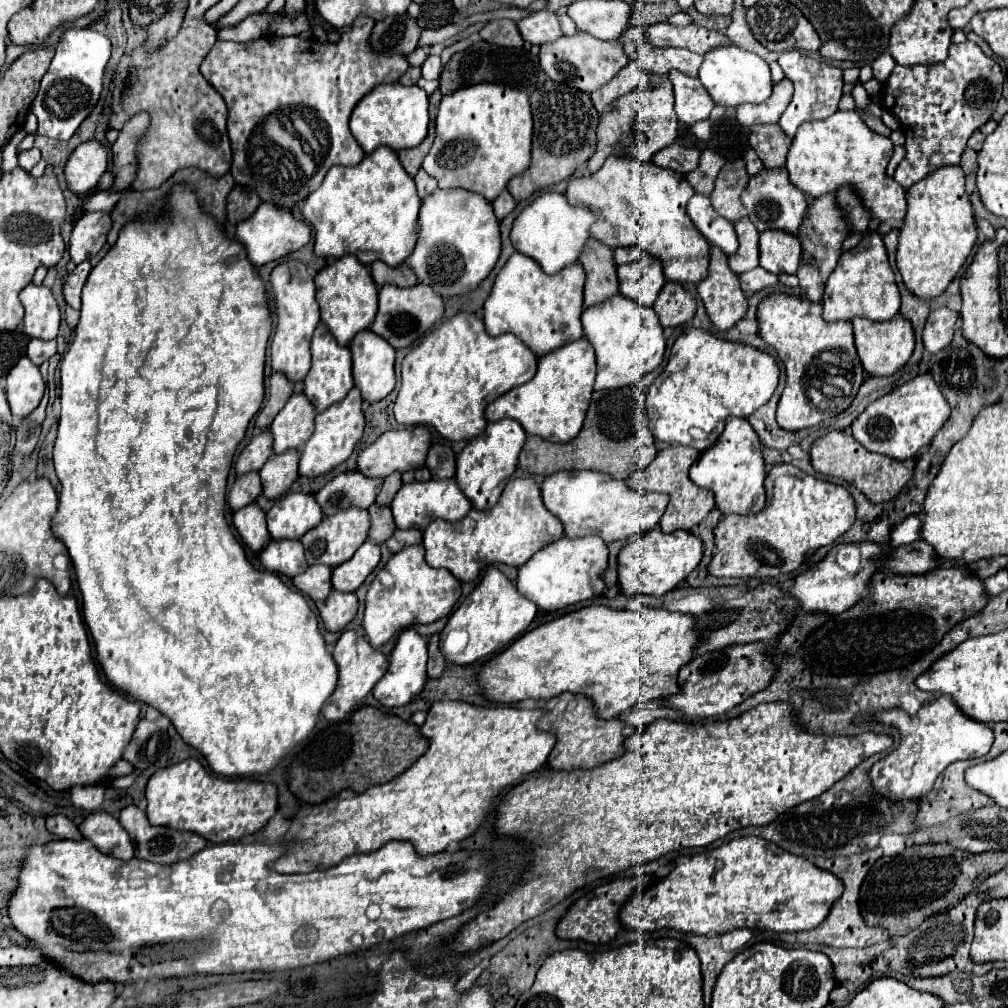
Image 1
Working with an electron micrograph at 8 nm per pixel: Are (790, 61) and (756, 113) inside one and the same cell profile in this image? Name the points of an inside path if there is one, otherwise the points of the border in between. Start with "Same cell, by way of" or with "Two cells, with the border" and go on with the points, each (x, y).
Two cells, with the border (779, 123), (779, 119), (792, 101), (793, 96), (793, 82), (785, 77)

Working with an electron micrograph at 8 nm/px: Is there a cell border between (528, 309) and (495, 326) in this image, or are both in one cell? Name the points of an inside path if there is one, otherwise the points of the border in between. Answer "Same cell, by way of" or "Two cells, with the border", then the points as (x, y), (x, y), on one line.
Same cell, by way of (492, 308), (490, 318)

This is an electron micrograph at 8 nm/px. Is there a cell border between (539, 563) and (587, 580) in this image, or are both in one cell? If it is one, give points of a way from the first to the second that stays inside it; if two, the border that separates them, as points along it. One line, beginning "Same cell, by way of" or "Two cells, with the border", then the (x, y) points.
Same cell, by way of (580, 578)

